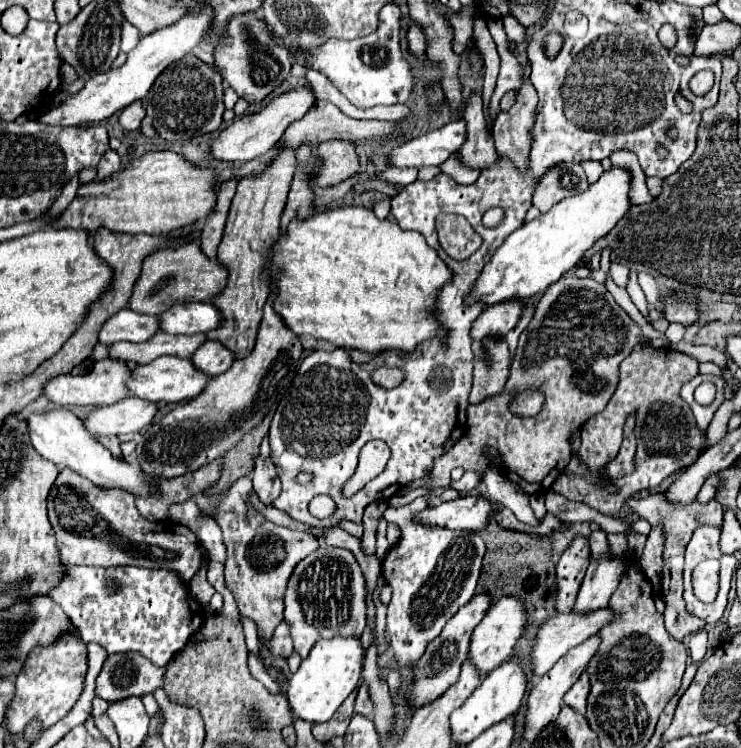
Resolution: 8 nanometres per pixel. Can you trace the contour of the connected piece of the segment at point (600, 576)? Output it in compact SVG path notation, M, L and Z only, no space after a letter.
M604 530L592 532L588 540L590 540L590 550L594 560L588 566L576 604L572 608L572 612L576 614L588 614L608 606L608 600L616 590L620 576L624 574L626 568L624 560L612 560L608 556L608 540Z

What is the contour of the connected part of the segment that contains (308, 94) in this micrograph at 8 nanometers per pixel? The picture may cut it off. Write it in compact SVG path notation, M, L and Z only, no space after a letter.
M294 88L274 100L270 100L270 104L256 112L256 114L244 114L240 118L234 118L234 122L224 128L212 142L210 142L210 150L212 150L212 158L214 160L222 160L222 162L248 162L252 158L258 158L262 154L266 154L272 146L278 144L278 140L282 138L284 130L294 122L300 120L314 104L314 92L312 88Z

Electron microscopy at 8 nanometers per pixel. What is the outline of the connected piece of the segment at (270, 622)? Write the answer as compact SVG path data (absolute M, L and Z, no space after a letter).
M244 476L238 482L234 482L228 490L224 490L222 494L210 496L208 492L204 492L202 496L194 496L194 502L206 510L212 506L220 506L220 514L216 518L216 522L222 528L224 534L224 544L228 548L228 560L226 560L226 588L234 594L236 602L238 602L238 610L240 616L252 618L258 626L258 640L260 640L260 656L264 660L266 666L274 666L282 672L282 676L278 678L280 688L286 688L286 680L288 680L288 662L286 658L278 658L272 656L268 646L264 642L268 642L274 634L274 628L284 620L282 612L284 612L284 590L288 584L288 578L292 576L292 570L298 566L298 562L302 562L312 550L318 548L318 540L312 538L308 532L294 532L282 526L272 524L270 520L264 518L264 514L252 506L248 502L252 494L252 478Z

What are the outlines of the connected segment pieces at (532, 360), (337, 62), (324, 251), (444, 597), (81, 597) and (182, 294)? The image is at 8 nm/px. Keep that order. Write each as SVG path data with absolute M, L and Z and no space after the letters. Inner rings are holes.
M560 278L560 282L548 286L536 306L532 322L520 334L504 390L480 404L468 406L464 438L460 438L448 454L436 458L432 478L410 482L408 488L446 488L450 486L450 472L456 466L482 474L490 466L482 450L492 446L502 454L502 470L506 474L518 474L518 486L526 494L544 494L574 456L572 436L582 430L588 418L602 412L610 402L620 380L620 362L640 344L640 340L640 326L616 304L616 300L612 304L612 294L602 284L594 278ZM528 386L544 390L544 408L534 418L514 416L508 410L508 404L512 402L514 392L526 390Z
M394 4L382 8L378 30L364 38L356 38L356 40L330 38L312 50L302 50L302 48L286 46L282 38L278 38L274 32L272 36L278 46L288 50L294 62L306 68L314 68L324 76L328 76L334 82L334 86L358 108L372 108L376 104L404 104L410 96L414 76L410 72L410 64L400 52L400 42L398 42L400 10Z
M336 206L308 218L296 218L272 246L270 290L276 284L276 314L296 336L312 336L338 348L412 352L420 342L444 336L446 330L440 328L434 308L438 290L450 278L450 268L424 242L420 232L406 232L396 222L378 220L364 206Z
M416 498L414 502L398 508L388 508L384 518L400 526L400 542L388 552L382 570L386 582L392 586L392 602L388 604L388 632L390 646L394 648L396 660L412 668L418 658L424 654L430 640L434 640L444 624L464 606L476 590L480 576L480 566L484 558L484 540L472 532L448 530L448 528L422 528L414 524L414 514L428 506L426 498ZM462 542L462 544L456 544Z
M66 566L66 568L68 568L66 578L56 588L50 590L50 596L54 602L62 606L74 628L80 630L84 642L96 642L104 646L108 654L134 650L144 654L156 666L166 666L166 662L190 642L190 638L200 630L204 622L204 608L190 596L190 592L186 592L180 578L170 570L148 570L136 566L118 566L118 568Z
M194 242L180 248L160 248L144 258L142 274L136 280L128 308L140 314L158 316L178 302L204 302L198 298L212 298L212 294L218 294L226 286L226 278L228 272L216 260L210 260Z

